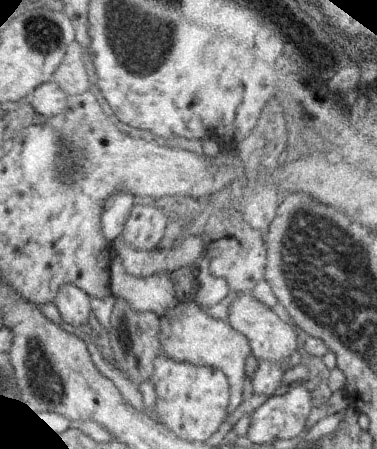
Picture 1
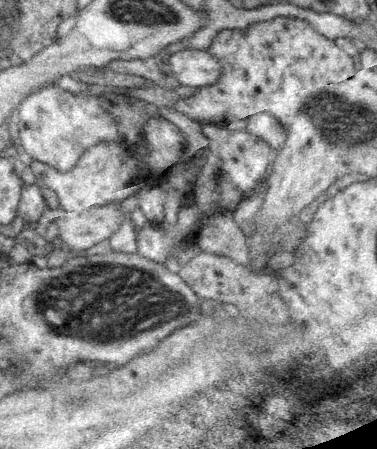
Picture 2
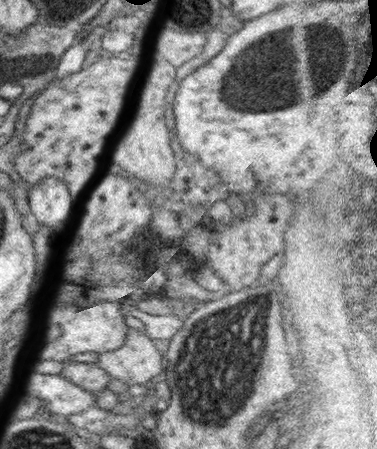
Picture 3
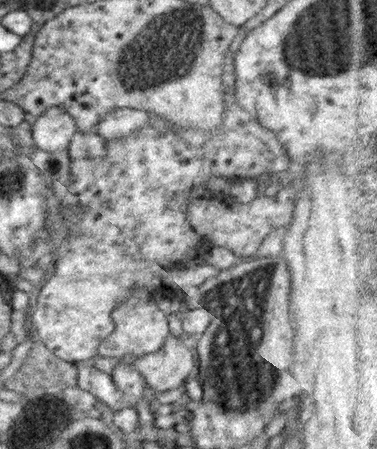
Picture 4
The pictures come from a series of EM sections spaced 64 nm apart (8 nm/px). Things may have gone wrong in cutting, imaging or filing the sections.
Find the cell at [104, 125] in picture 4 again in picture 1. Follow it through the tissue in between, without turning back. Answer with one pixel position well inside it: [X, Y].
[118, 207]

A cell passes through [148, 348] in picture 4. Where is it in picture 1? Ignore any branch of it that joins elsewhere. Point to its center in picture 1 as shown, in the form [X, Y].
[187, 332]

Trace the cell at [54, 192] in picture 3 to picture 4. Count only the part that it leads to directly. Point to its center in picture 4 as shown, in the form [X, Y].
[54, 130]

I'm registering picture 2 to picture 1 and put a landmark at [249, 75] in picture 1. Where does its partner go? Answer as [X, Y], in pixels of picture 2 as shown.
[317, 316]

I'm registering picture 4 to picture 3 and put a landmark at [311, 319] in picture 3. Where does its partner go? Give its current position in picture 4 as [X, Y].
[320, 291]

